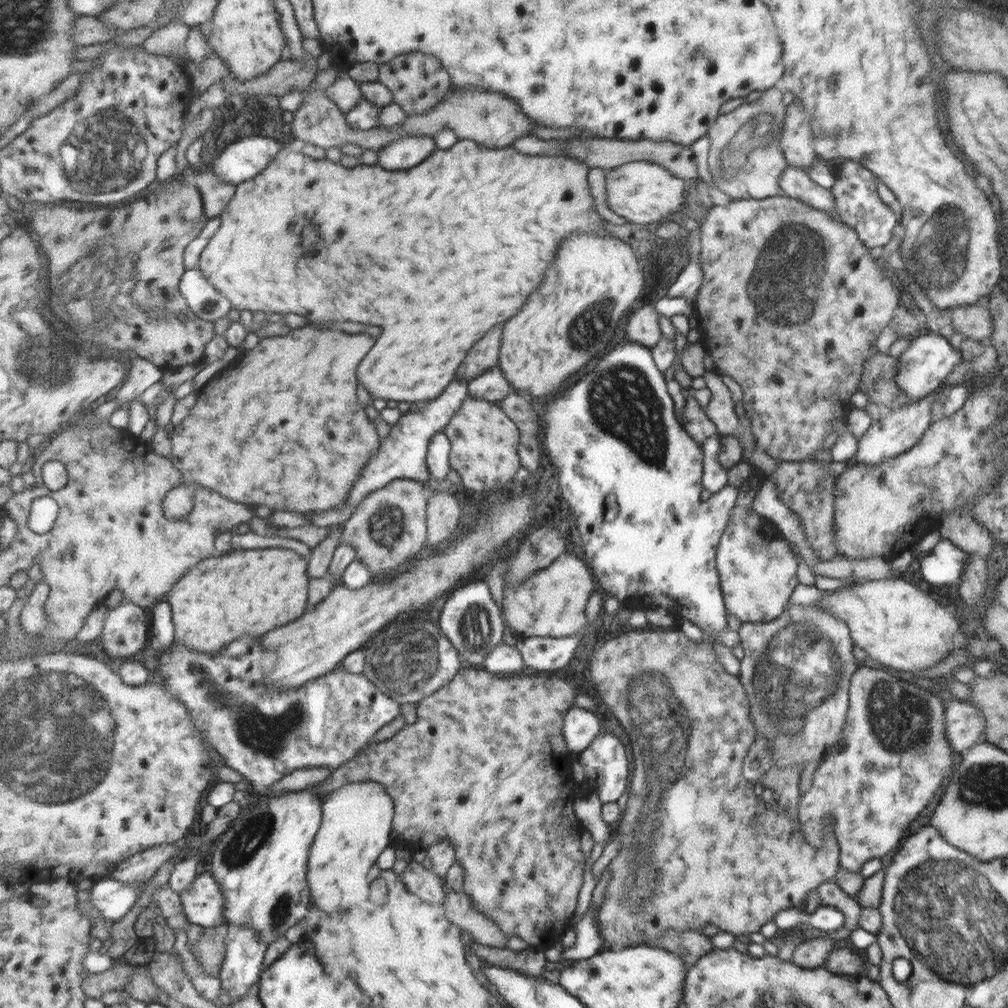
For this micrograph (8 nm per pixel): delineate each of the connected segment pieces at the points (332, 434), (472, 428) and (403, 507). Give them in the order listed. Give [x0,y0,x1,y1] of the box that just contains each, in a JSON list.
[[163,324,383,522],[443,395,522,496],[341,479,428,578]]

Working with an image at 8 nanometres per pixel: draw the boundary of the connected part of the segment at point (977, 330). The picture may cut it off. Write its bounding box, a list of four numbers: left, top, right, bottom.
[949,303,992,342]

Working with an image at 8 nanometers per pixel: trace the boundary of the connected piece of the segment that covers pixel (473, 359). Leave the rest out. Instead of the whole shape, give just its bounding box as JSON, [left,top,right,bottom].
[457,326,503,380]

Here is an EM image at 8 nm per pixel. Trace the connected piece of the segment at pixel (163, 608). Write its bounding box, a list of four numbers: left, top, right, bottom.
[149,599,176,653]

